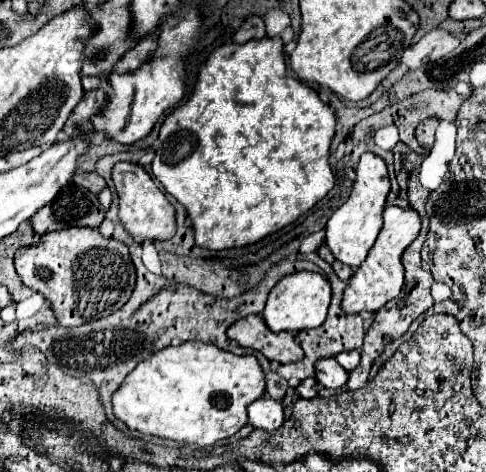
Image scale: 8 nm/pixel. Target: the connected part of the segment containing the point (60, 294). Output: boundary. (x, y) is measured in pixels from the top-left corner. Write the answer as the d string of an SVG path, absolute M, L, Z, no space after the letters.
M64 228L44 234L38 244L20 248L14 256L14 264L22 284L26 284L34 292L40 292L50 302L58 324L64 328L74 328L92 320L100 320L120 310L128 302L136 284L136 270L126 244L114 238L104 238L96 228Z

